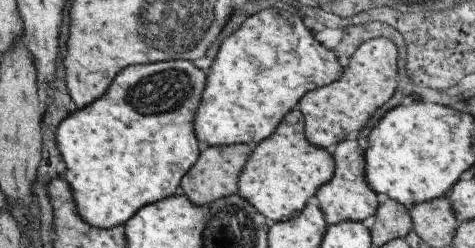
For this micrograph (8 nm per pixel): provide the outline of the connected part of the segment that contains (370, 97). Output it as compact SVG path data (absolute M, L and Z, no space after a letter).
M377 37L364 42L343 68L342 77L330 85L306 92L297 108L303 117L305 138L312 147L330 148L345 141L350 132L358 132L395 93L397 83L397 47L392 40Z

